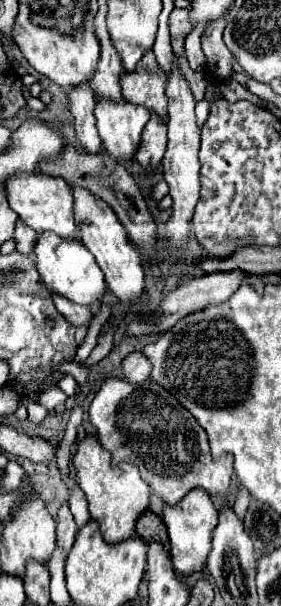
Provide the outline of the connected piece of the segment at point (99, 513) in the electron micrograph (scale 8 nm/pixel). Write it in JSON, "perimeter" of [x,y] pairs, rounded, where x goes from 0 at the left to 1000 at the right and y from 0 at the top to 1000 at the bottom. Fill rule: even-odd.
{"perimeter":[[[302,715],[274,728],[274,744],[253,754],[253,764],[267,771],[267,794],[295,807],[310,827],[317,827],[317,847],[324,856],[338,856],[359,870],[359,883],[381,896],[423,896],[452,889],[473,876],[523,896],[537,889],[566,889],[587,903],[601,903],[594,873],[566,850],[552,850],[530,837],[530,800],[502,790],[488,771],[466,764],[423,764],[395,767],[395,748],[359,738],[352,724],[338,718]],[[488,863],[488,870],[480,870]]]}

